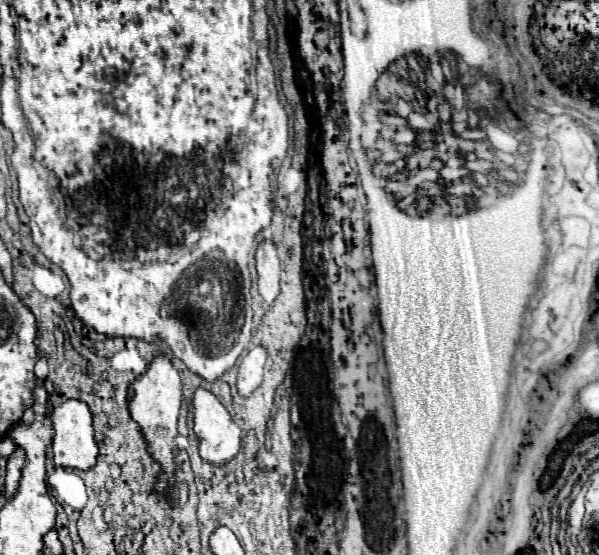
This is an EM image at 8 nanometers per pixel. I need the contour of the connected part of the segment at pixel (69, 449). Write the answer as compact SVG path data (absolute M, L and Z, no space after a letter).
M70 399L54 407L52 411L52 425L54 425L54 465L70 467L70 469L90 469L96 463L98 447L94 441L92 429L92 415L86 403Z

